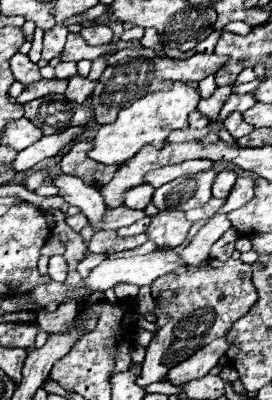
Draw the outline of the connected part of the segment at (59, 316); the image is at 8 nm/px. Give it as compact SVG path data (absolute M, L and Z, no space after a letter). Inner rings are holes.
M67 300L63 304L57 306L55 312L47 312L47 310L39 310L37 312L37 324L43 332L53 334L53 332L63 332L65 328L69 328L69 324L73 322L73 318L77 316L79 308L77 308L77 300Z

